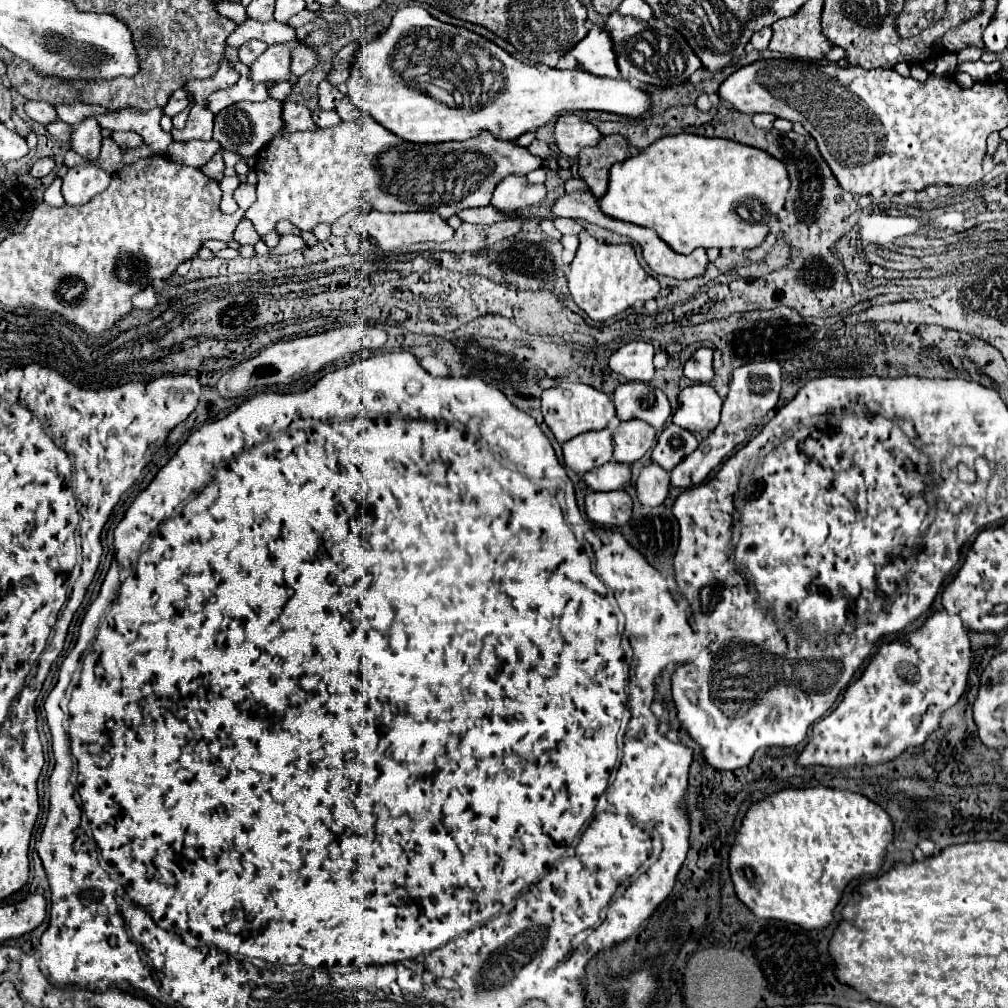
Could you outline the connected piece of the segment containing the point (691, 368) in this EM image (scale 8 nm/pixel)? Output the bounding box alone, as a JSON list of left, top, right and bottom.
[683,348,713,382]

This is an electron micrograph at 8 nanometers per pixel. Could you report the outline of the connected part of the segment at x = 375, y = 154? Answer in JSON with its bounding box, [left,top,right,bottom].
[245,116,543,236]

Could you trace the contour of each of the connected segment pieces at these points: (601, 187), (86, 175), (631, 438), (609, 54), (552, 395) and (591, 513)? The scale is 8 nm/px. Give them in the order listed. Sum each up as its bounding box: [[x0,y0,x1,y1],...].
[[579,136,631,198],[63,166,111,204],[613,420,655,464],[571,24,621,78],[541,382,615,444],[585,490,631,528]]

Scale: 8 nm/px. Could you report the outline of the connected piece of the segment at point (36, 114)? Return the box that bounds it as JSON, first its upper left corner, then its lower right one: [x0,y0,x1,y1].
[25,102,57,124]

